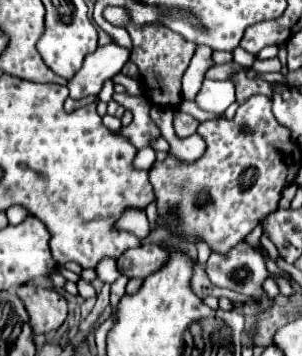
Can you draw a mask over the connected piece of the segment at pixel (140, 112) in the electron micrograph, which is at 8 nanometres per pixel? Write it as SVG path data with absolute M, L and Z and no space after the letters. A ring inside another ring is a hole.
M115 93L113 99L123 105L125 109L133 111L133 120L128 126L122 126L119 133L127 137L131 143L135 143L137 149L149 147L151 141L161 137L159 127L153 123L153 119L149 117L149 109L151 103L145 97L131 97L127 93Z

